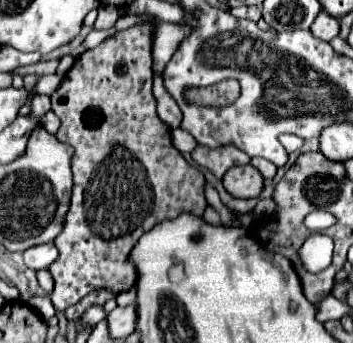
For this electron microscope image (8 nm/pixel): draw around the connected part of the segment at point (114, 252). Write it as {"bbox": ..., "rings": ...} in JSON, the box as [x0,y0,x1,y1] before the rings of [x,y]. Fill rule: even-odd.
{"bbox":[50,20,206,312],"rings":[[[156,20],[152,22],[138,22],[134,24],[132,28],[128,30],[122,30],[122,32],[116,32],[114,36],[106,38],[104,42],[100,42],[96,48],[92,50],[86,50],[80,58],[76,58],[74,66],[68,70],[68,74],[64,76],[60,88],[50,96],[52,98],[52,110],[56,112],[56,116],[60,118],[60,128],[56,132],[58,140],[60,142],[66,142],[74,148],[74,156],[72,156],[72,174],[74,174],[74,186],[72,186],[72,200],[70,200],[70,210],[66,214],[66,222],[64,222],[64,228],[62,232],[54,238],[54,246],[58,248],[60,256],[56,258],[54,264],[50,264],[50,274],[54,278],[54,290],[50,294],[52,298],[52,304],[58,312],[66,310],[68,306],[74,306],[76,302],[80,302],[86,294],[94,292],[94,290],[110,290],[114,294],[120,294],[120,292],[128,292],[134,282],[136,282],[136,270],[134,266],[128,262],[128,254],[132,250],[132,246],[138,242],[138,238],[150,230],[154,224],[162,222],[164,218],[176,218],[180,212],[194,212],[198,216],[204,214],[204,208],[206,208],[206,198],[204,198],[204,174],[190,166],[182,154],[172,146],[172,136],[170,136],[170,128],[158,118],[156,114],[156,98],[152,94],[152,34],[154,34],[154,28],[156,28]]]}

